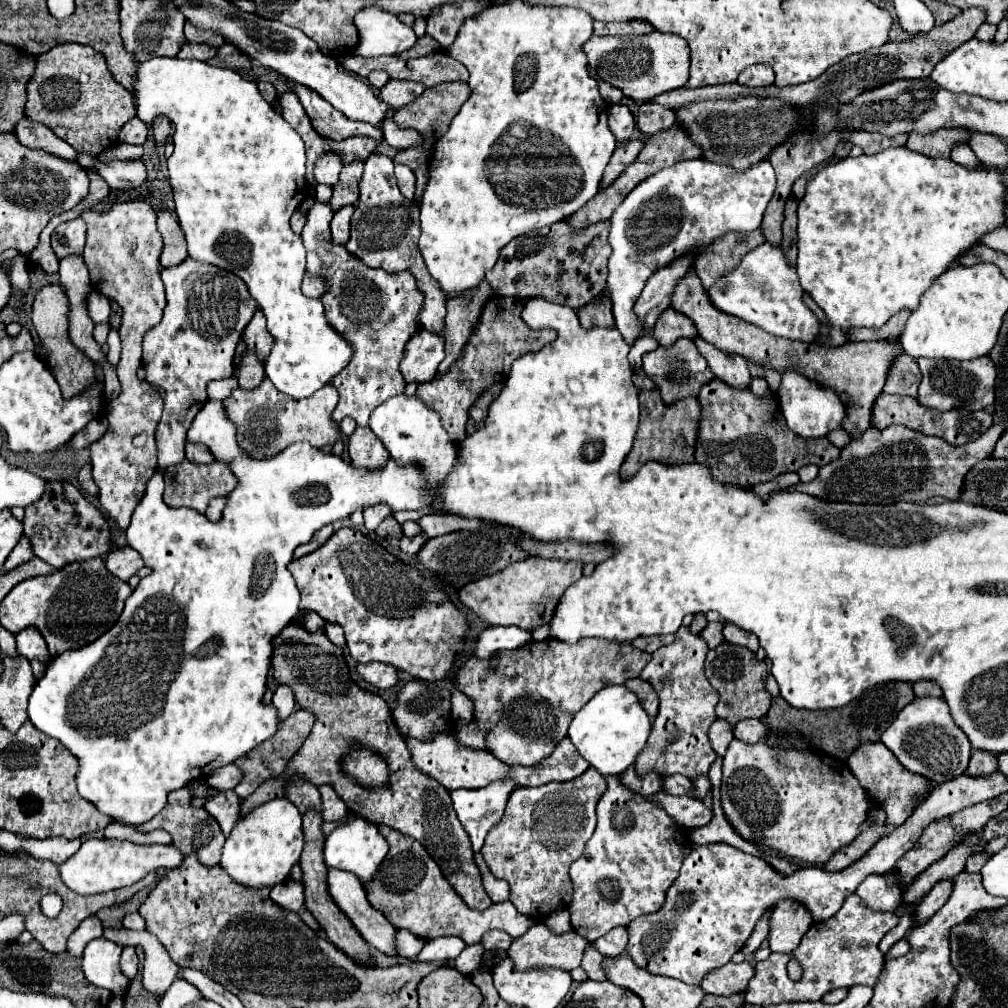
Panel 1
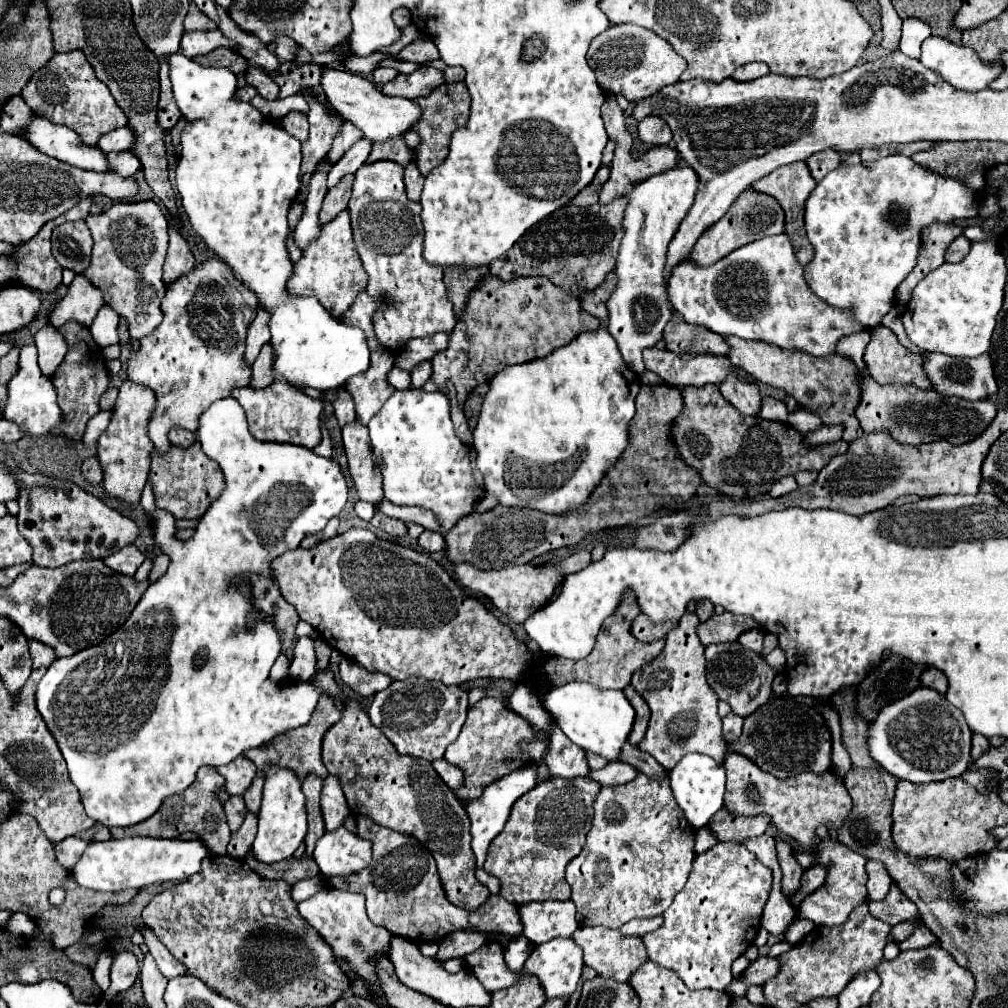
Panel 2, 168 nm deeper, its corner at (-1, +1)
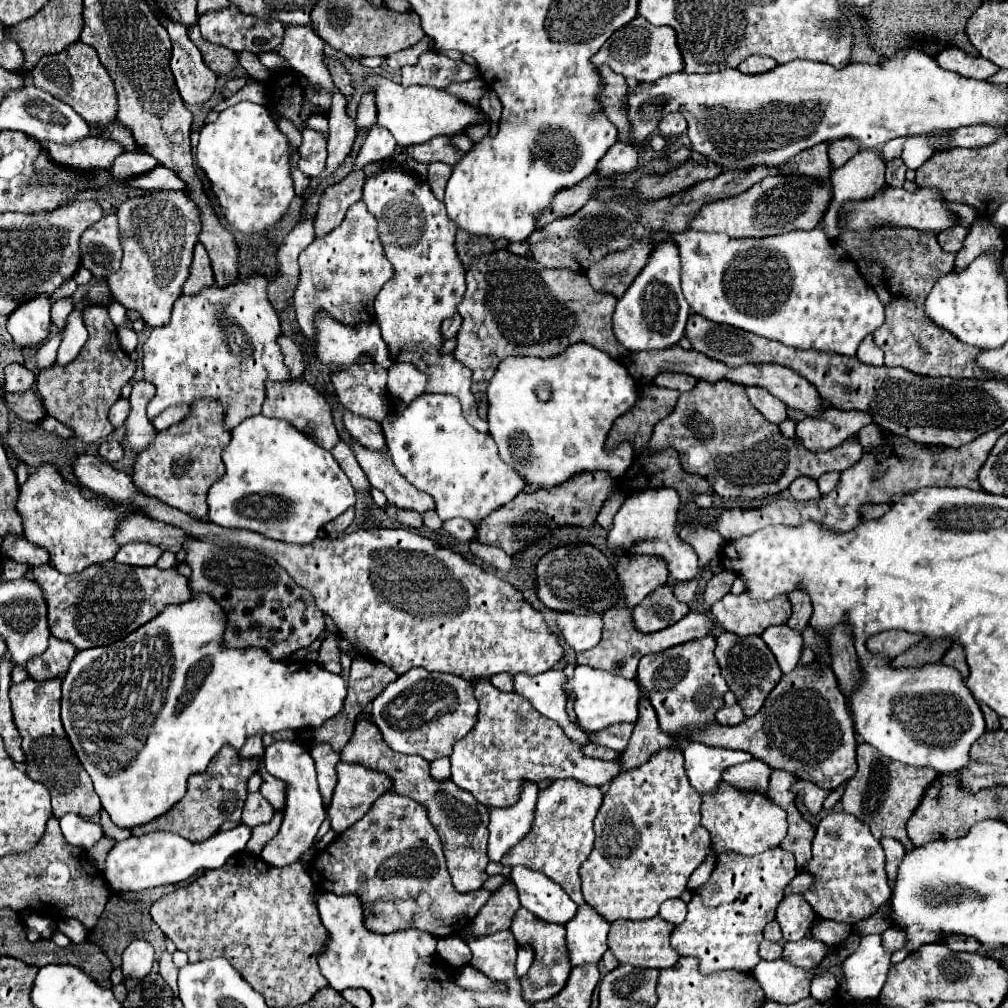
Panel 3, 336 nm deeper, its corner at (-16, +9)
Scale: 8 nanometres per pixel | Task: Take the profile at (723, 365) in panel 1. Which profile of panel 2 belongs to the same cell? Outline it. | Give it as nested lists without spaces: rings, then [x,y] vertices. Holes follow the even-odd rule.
[[[729,375],[727,381],[719,385],[721,395],[741,413],[741,415],[757,415],[761,409],[761,395],[755,383],[743,383],[735,375]]]

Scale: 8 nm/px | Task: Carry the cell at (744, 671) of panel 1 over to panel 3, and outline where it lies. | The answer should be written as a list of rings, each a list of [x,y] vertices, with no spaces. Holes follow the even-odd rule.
[[[722,633],[716,637],[716,659],[722,669],[722,677],[726,679],[730,691],[736,695],[738,705],[744,709],[746,717],[752,717],[760,711],[764,705],[768,693],[778,685],[782,671],[776,663],[774,653],[768,649],[768,645],[758,635],[734,635],[734,633]]]

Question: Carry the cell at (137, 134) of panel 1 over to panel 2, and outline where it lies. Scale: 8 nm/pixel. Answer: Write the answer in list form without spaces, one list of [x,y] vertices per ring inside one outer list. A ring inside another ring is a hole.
[[[125,125],[121,129],[113,129],[109,133],[105,133],[95,147],[99,147],[101,151],[105,153],[111,153],[111,151],[125,151],[125,149],[131,149],[133,145],[133,131]]]

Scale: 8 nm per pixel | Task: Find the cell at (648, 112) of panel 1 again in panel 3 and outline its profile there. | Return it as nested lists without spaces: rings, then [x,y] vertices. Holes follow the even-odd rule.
[[[668,113],[660,119],[660,125],[658,125],[658,131],[662,137],[670,139],[670,137],[676,137],[676,135],[682,135],[686,131],[686,121],[680,113]]]

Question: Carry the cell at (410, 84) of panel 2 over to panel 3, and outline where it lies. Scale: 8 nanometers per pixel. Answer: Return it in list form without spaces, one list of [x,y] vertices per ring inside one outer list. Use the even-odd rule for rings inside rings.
[[[430,51],[422,53],[414,67],[402,69],[402,85],[430,85],[436,89],[446,89],[450,83],[468,81],[478,75],[480,71],[474,65]]]

